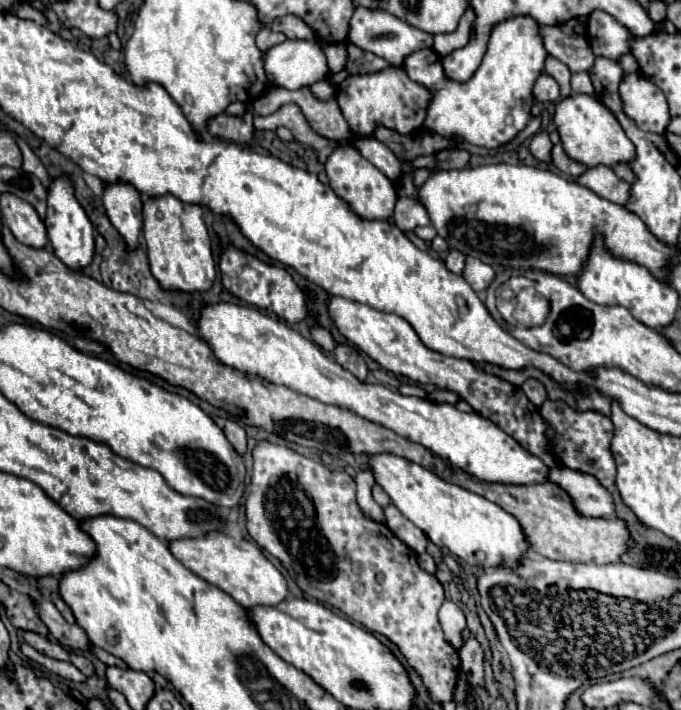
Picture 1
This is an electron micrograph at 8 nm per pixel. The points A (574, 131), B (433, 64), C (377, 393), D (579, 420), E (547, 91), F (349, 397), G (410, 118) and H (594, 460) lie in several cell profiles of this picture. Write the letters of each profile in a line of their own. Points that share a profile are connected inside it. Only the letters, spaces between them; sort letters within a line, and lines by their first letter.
A
B
C F
D H
E
G

